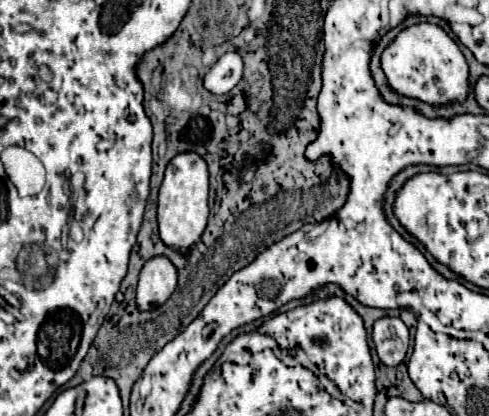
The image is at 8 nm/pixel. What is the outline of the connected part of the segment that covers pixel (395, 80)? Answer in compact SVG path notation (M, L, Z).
M421 22L403 28L383 50L381 68L393 92L399 96L417 98L431 106L461 104L471 92L467 60L457 42L439 24Z

